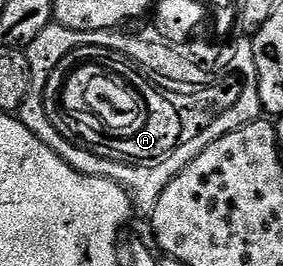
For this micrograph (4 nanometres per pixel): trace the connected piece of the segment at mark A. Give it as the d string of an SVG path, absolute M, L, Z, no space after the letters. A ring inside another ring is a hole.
M52 21L50 26L44 28L37 35L37 40L33 40L33 44L29 44L26 48L25 53L31 69L31 87L25 96L23 107L17 112L17 117L25 124L25 128L29 128L29 132L33 132L33 136L37 136L45 144L49 144L49 148L53 148L53 152L57 152L57 156L64 158L77 172L81 172L85 176L108 178L124 186L131 196L134 209L138 213L140 210L143 216L150 216L157 208L157 200L161 200L161 192L165 192L165 188L169 188L169 180L182 172L198 154L205 152L205 148L209 148L209 144L213 144L213 140L221 140L221 136L225 136L260 117L263 105L259 95L255 48L250 41L239 40L239 51L231 58L231 63L226 68L220 69L218 71L220 74L214 74L211 71L214 69L185 60L176 50L162 41L143 43L139 38L130 38L127 34L119 33L123 32L74 30L65 28L60 22ZM82 46L109 48L112 52L122 52L123 58L125 58L125 76L115 76L107 86L107 88L111 88L109 118L113 124L107 124L103 128L103 135L105 136L105 150L109 150L109 160L105 160L105 156L97 156L85 148L77 148L77 144L65 140L65 136L61 136L61 132L57 132L57 128L49 120L43 107L45 88L53 68L57 68L57 64L61 64L61 60L65 60L65 56L69 56L69 52Z

